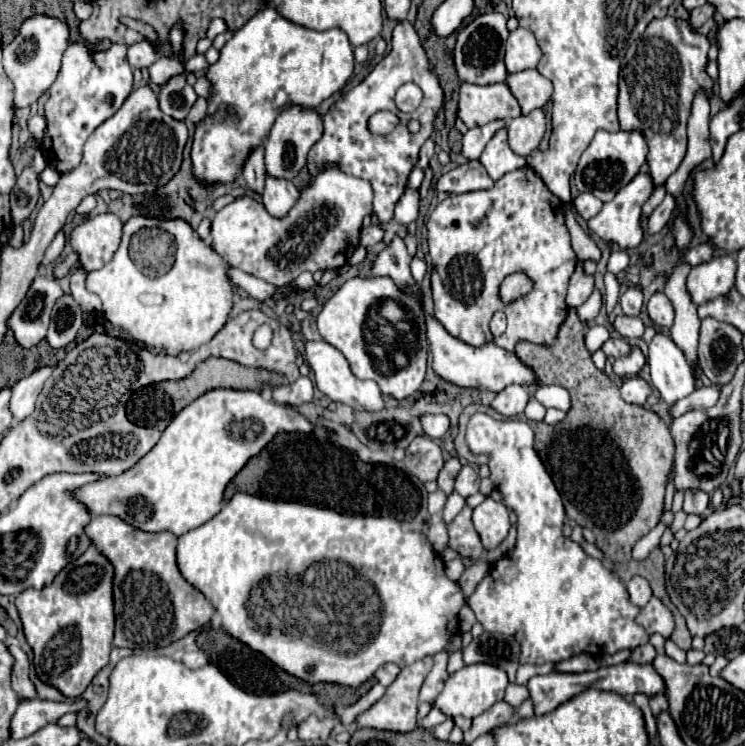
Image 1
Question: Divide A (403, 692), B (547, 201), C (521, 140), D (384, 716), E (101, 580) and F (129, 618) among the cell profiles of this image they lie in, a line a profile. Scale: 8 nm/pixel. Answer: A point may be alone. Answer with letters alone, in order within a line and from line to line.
A D
B
C
E
F

